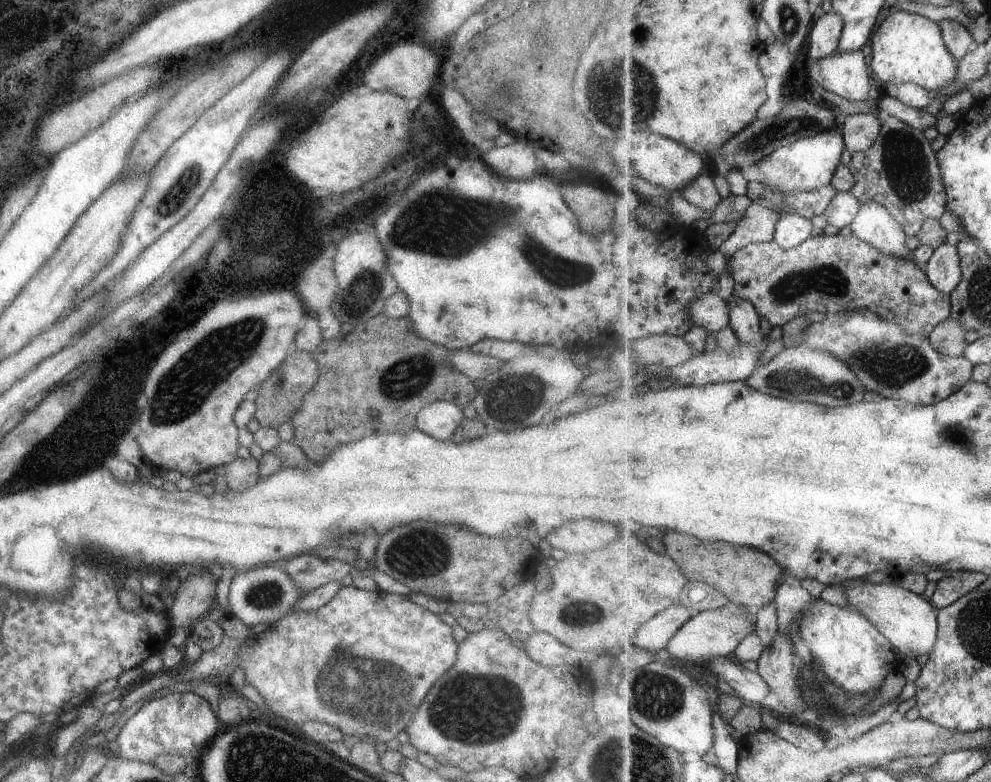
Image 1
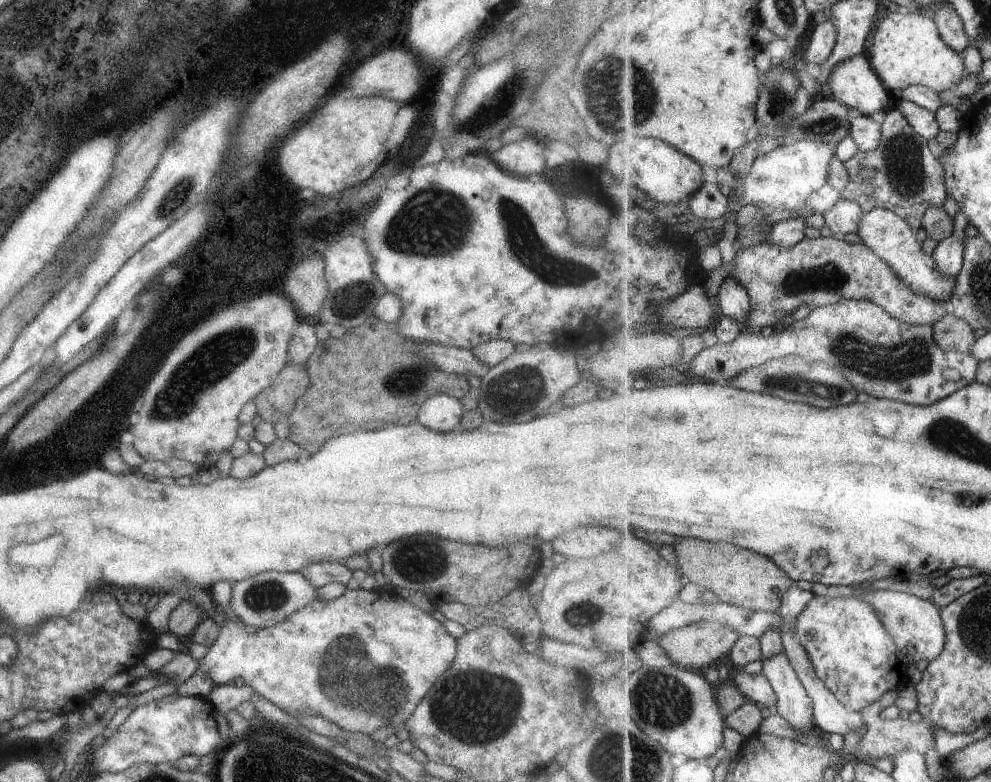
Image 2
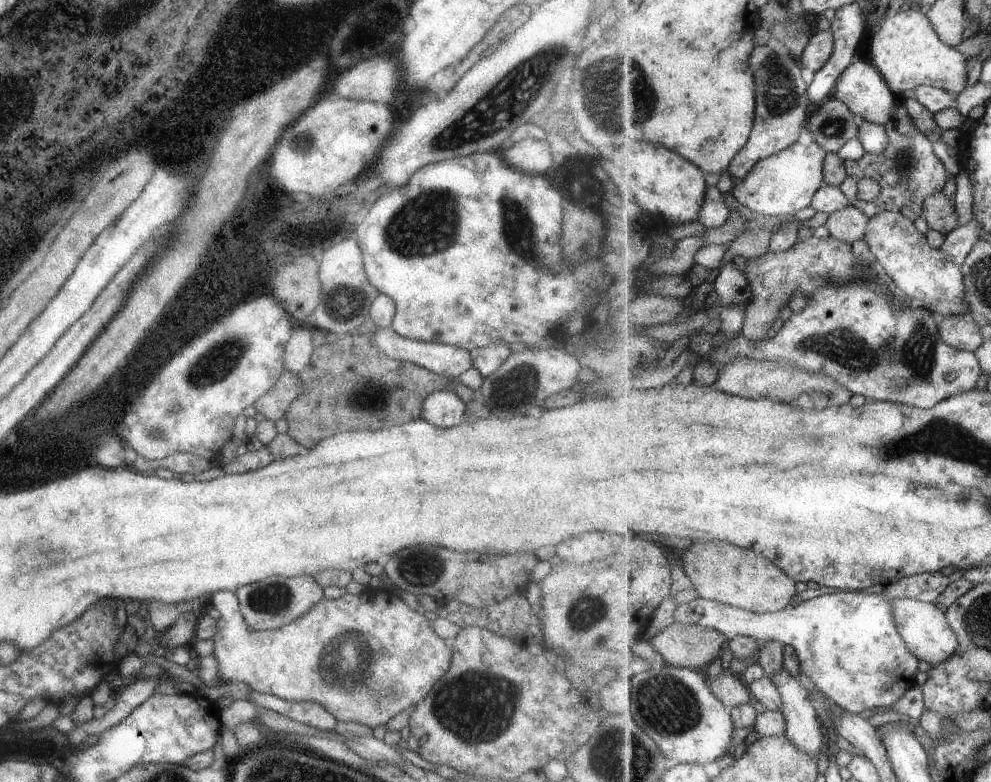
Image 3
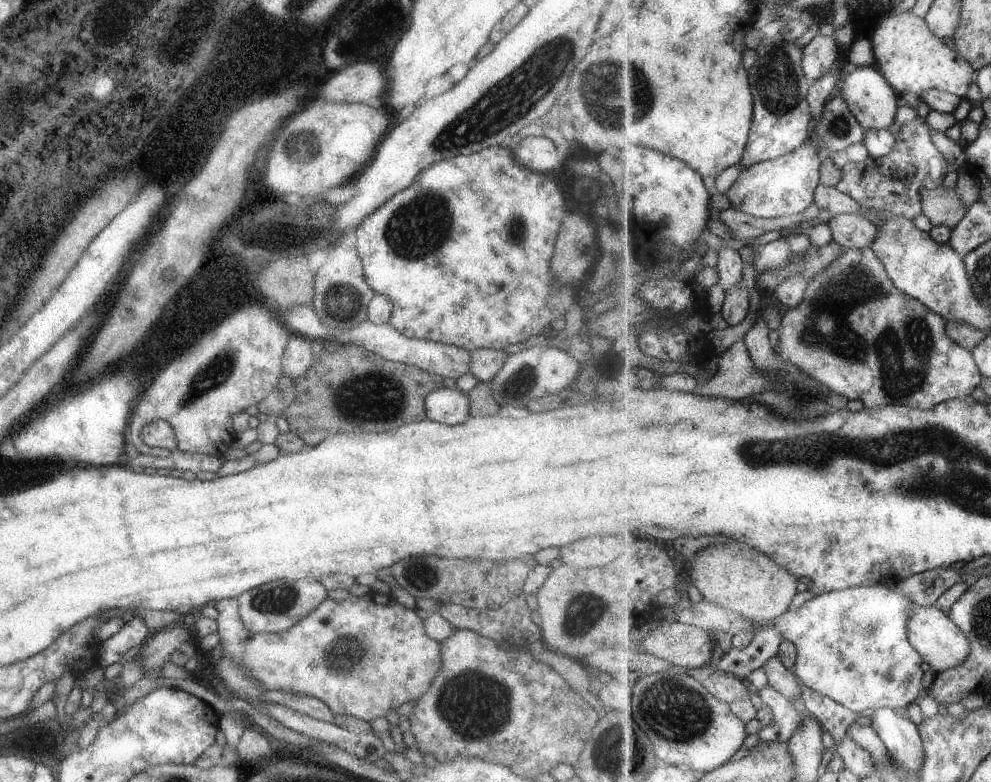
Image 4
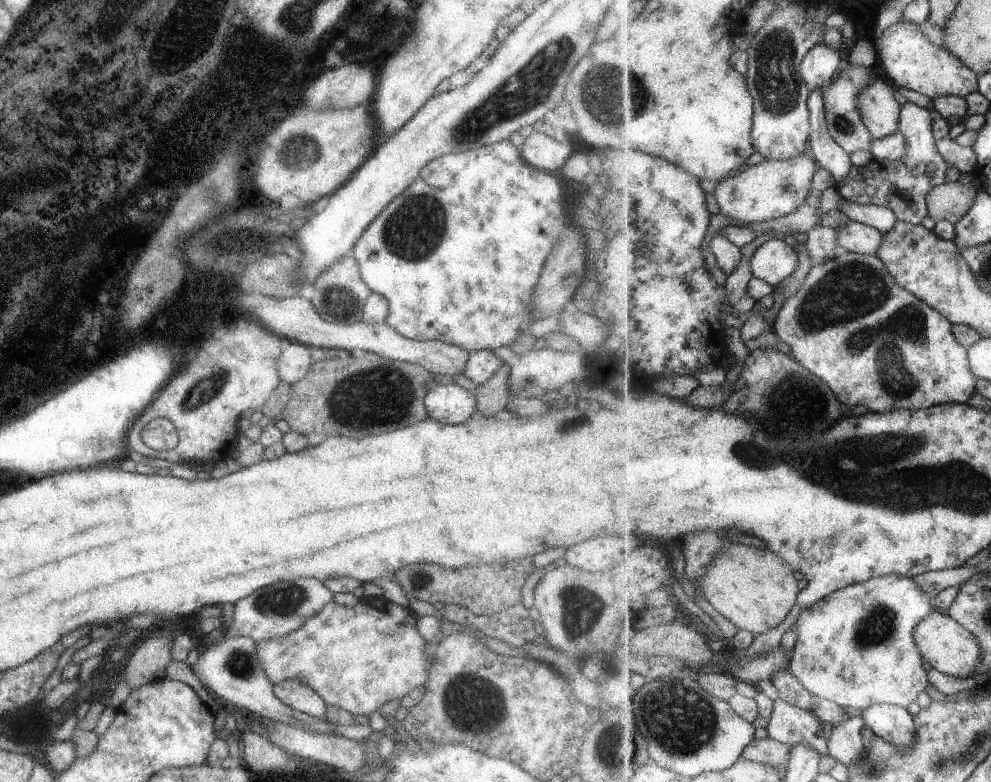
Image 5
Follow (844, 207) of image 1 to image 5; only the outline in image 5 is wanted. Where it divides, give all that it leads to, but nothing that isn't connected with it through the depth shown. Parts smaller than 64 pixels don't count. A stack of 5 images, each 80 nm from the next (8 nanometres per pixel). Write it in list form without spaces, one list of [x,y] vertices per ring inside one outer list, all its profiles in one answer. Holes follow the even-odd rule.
[[[853,219],[837,230],[839,245],[847,251],[876,254],[883,244],[884,234],[880,230]]]

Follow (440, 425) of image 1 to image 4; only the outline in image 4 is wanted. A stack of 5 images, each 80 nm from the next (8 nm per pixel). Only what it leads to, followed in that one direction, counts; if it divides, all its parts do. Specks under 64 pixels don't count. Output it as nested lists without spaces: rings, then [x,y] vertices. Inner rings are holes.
[[[443,386],[430,392],[423,401],[424,418],[442,425],[458,425],[468,417],[468,400],[459,389]]]

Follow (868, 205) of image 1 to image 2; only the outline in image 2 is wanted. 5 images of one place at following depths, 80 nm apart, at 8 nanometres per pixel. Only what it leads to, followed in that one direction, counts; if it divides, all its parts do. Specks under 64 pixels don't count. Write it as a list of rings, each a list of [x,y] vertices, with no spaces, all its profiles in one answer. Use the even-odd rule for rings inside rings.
[[[877,207],[864,213],[863,220],[859,225],[857,234],[861,242],[875,251],[885,262],[895,269],[898,275],[916,291],[933,295],[938,299],[951,299],[956,285],[956,279],[945,275],[936,265],[932,256],[927,256],[921,250],[921,242],[917,240],[917,231],[900,217],[896,212]]]

